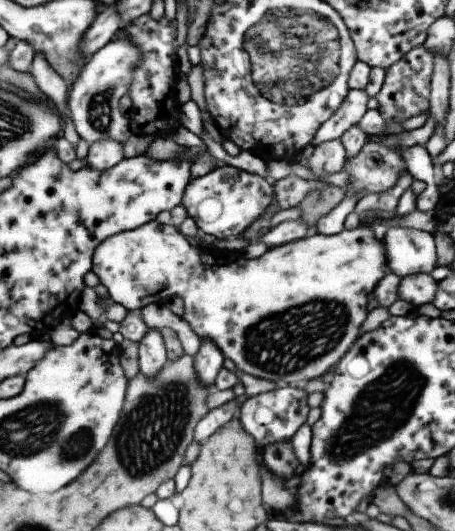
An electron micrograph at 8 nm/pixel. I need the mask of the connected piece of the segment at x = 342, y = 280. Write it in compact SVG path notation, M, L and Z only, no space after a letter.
M154 220L135 230L118 233L103 241L99 248L95 251L93 257L93 270L100 276L103 284L108 288L111 299L114 302L120 303L128 311L134 311L146 307L148 304L156 304L158 306L167 304L168 300L178 295L184 301L184 315L182 319L188 324L191 331L198 336L201 341L210 341L214 345L218 345L220 351L224 353L227 359L240 371L255 375L259 378L268 379L276 383L282 381L289 385L298 386L299 384L321 377L334 363L336 363L351 346L351 343L360 335L360 325L364 321L367 312L368 295L372 294L372 289L386 271L386 255L382 249L382 242L379 238L380 232L372 225L359 223L354 229L346 230L342 228L340 233L336 235L314 234L308 237L303 237L299 240L279 245L267 249L266 252L255 259L246 259L237 250L221 250L218 248L210 248L206 251L196 249L178 227L174 225L162 225L160 221Z

